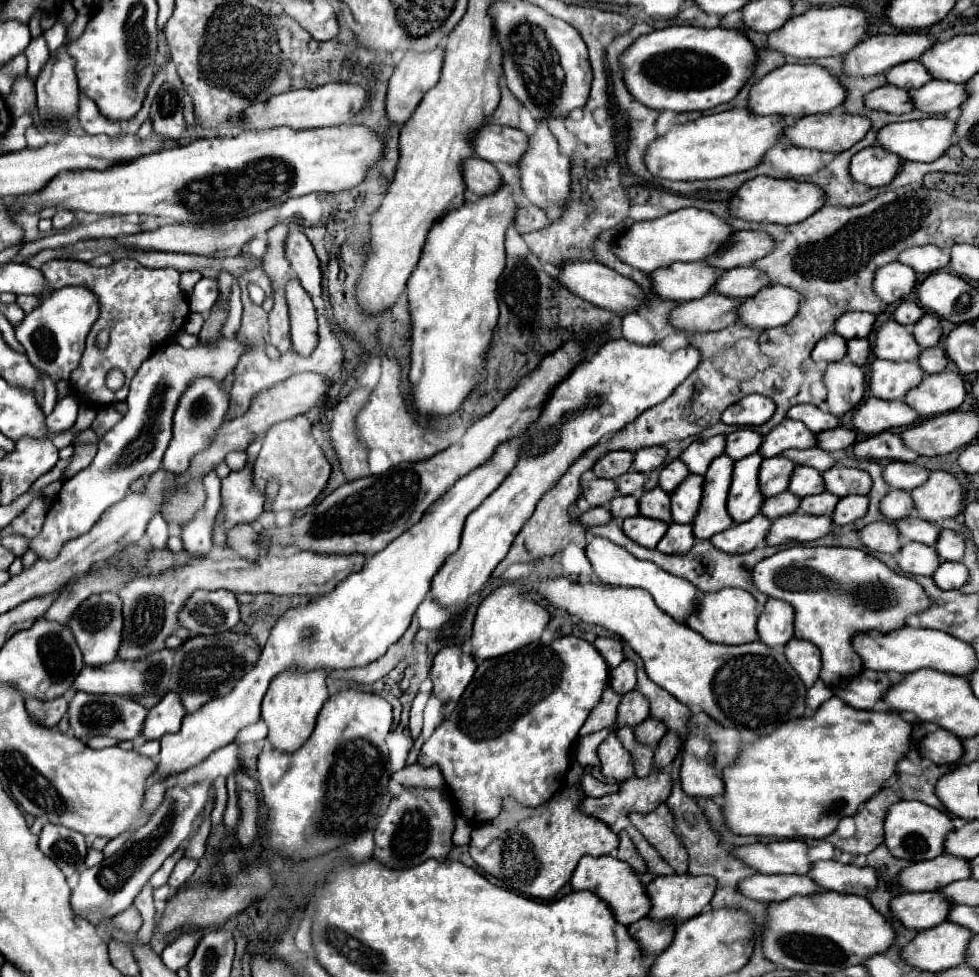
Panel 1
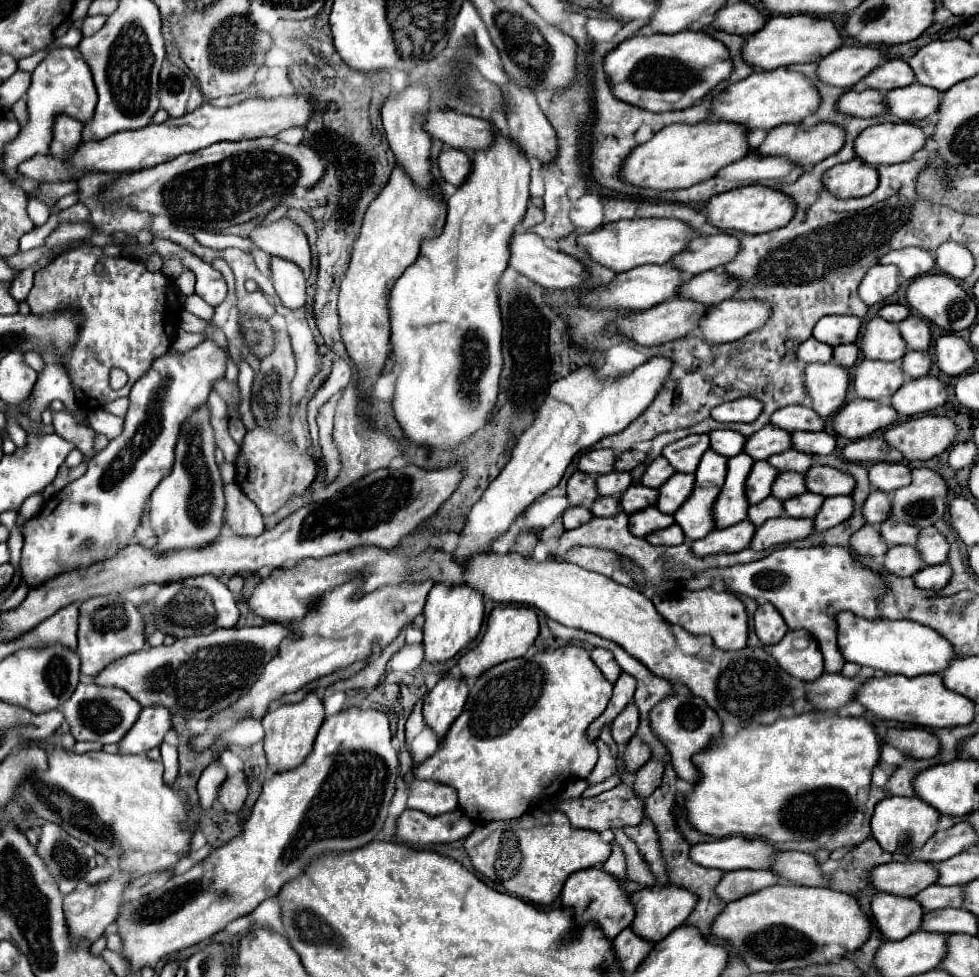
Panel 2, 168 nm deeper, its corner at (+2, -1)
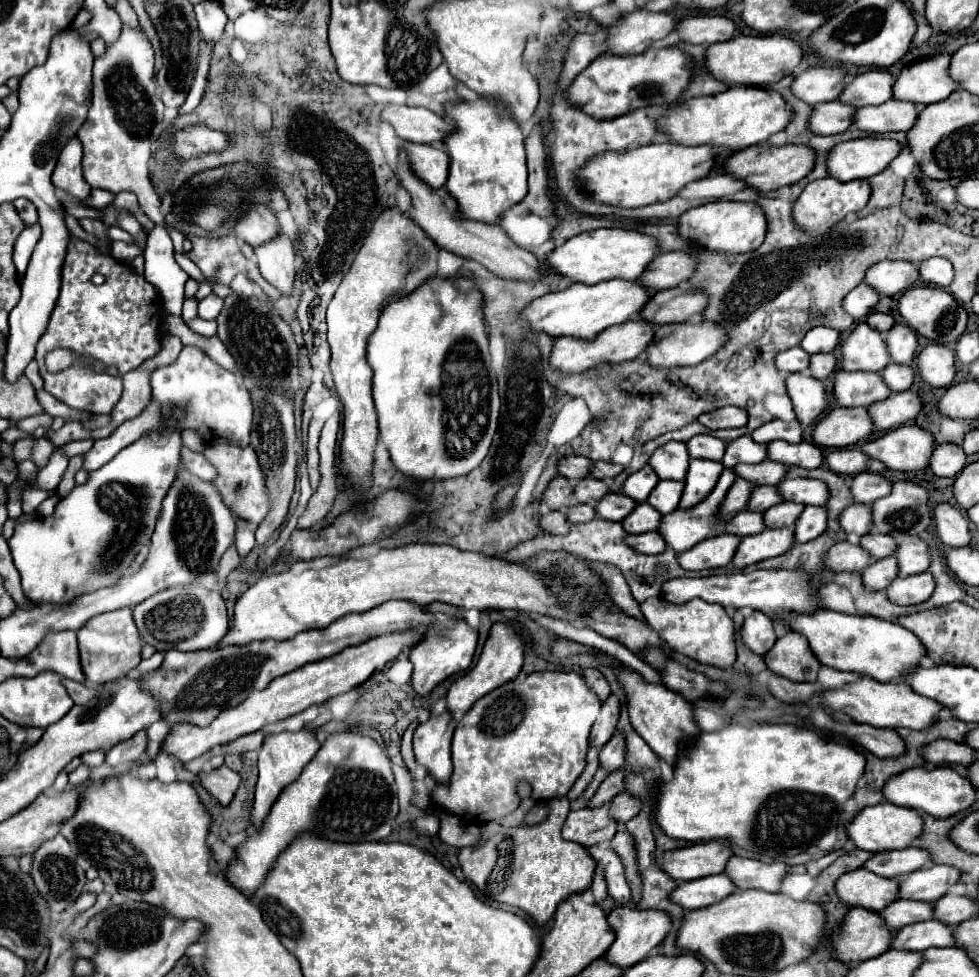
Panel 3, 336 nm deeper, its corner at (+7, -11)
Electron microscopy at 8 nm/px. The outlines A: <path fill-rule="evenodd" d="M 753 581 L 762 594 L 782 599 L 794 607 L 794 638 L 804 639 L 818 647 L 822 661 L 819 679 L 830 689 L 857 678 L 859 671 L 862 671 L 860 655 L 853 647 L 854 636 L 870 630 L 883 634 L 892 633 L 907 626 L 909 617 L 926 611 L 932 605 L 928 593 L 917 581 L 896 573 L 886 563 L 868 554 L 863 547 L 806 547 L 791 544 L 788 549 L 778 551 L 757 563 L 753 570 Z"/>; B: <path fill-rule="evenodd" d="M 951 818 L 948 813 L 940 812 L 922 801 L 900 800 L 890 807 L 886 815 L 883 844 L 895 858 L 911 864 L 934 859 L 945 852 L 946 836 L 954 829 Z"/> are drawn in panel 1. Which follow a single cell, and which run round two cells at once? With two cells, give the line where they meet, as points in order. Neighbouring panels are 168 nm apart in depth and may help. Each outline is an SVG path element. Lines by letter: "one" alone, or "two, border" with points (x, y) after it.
A: one
B: one

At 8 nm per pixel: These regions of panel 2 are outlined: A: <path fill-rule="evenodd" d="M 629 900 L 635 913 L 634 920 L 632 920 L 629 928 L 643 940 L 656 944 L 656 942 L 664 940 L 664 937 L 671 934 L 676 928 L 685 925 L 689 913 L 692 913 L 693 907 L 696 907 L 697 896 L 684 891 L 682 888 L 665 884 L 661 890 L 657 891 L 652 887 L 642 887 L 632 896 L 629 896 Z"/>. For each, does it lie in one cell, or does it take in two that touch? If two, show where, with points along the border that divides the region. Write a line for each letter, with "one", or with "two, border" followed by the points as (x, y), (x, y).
A: one

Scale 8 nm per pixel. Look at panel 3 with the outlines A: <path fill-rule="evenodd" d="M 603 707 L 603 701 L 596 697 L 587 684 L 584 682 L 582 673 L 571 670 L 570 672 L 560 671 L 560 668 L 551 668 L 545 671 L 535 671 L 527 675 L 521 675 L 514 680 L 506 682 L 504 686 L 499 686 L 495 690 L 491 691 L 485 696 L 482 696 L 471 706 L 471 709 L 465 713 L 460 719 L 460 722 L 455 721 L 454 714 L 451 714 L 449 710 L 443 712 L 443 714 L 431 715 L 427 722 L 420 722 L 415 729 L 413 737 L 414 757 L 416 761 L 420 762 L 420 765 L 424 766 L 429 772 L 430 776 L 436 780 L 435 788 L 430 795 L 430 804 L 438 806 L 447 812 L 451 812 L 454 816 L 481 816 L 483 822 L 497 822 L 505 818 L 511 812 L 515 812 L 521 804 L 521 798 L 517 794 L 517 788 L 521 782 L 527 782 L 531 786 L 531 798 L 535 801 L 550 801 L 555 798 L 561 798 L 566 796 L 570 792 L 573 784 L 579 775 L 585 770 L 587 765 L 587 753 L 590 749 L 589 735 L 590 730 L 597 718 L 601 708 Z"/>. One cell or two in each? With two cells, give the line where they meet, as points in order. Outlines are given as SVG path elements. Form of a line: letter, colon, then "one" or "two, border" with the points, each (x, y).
A: two, border (457, 723), (453, 730), (450, 746), (452, 771), (447, 782), (436, 782)

